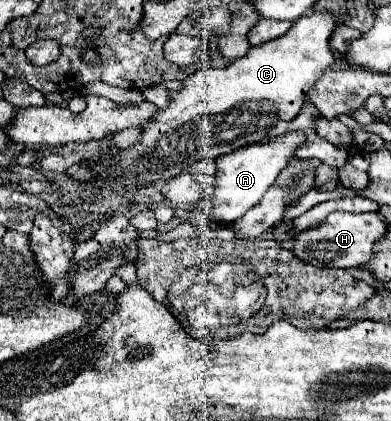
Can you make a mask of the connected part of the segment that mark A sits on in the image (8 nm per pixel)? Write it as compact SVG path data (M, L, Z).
M293 130L293 132L271 138L269 142L255 142L235 152L229 152L225 156L219 156L217 158L217 184L213 186L213 192L209 192L209 196L205 196L197 204L193 222L199 224L201 230L209 230L205 220L215 220L215 222L239 220L249 208L261 202L263 194L269 190L269 186L275 184L281 170L295 156L295 150L303 146L305 142L307 142L307 136L303 132Z

